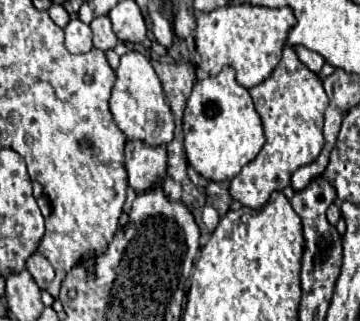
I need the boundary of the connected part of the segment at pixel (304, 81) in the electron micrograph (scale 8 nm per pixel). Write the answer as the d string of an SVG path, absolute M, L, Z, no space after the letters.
M285 45L281 63L275 67L269 79L249 89L255 109L261 115L265 129L265 145L259 155L247 163L237 177L231 179L229 193L235 201L245 207L261 209L273 191L281 191L291 183L295 169L309 165L323 149L323 113L329 105L323 83L319 75L311 73L299 57L295 57L293 47Z

